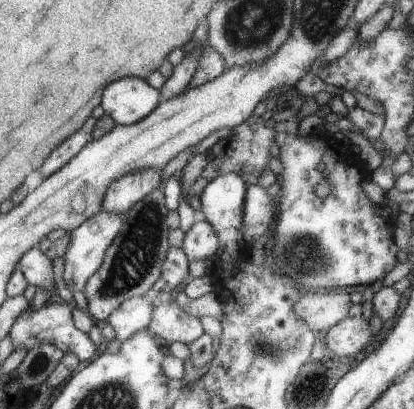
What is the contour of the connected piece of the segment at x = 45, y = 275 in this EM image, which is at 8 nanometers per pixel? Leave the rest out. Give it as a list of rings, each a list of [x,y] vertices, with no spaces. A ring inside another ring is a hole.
[[[38,246],[20,256],[17,268],[25,275],[29,284],[52,290],[49,301],[57,298],[53,280],[53,263]]]

